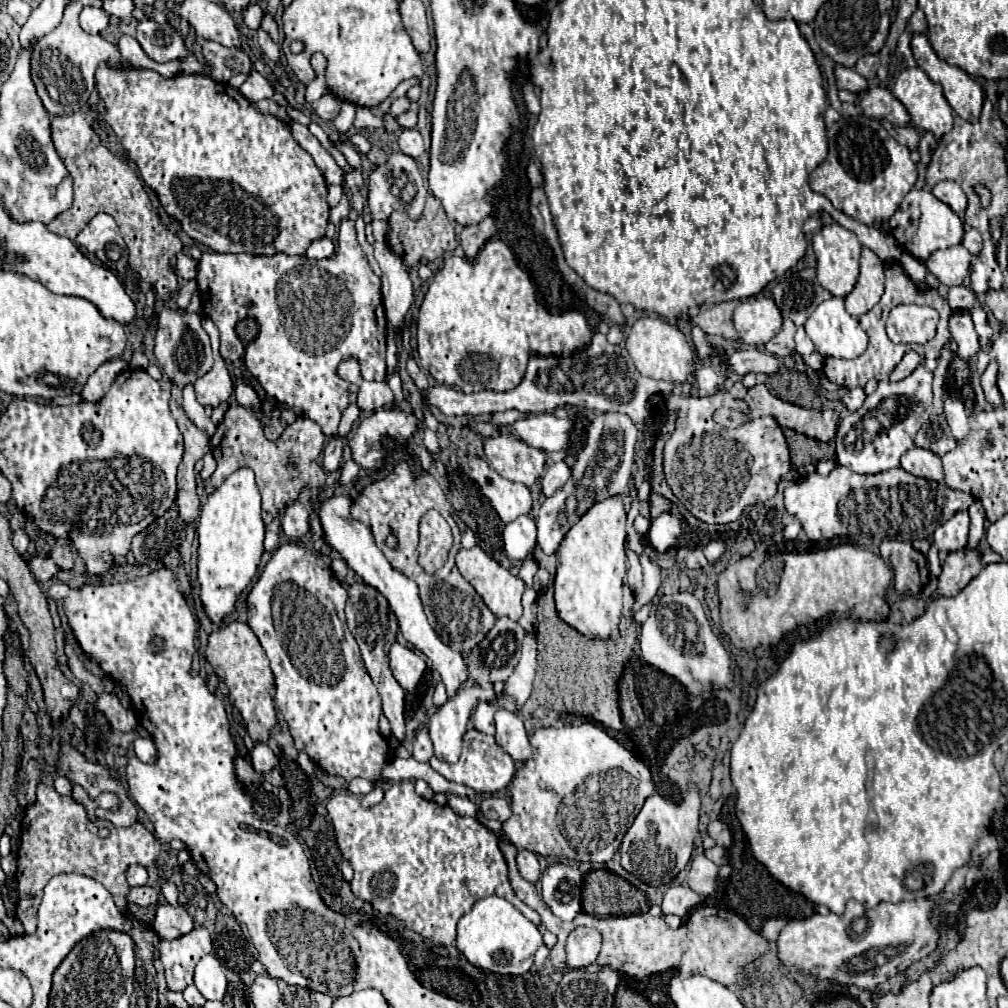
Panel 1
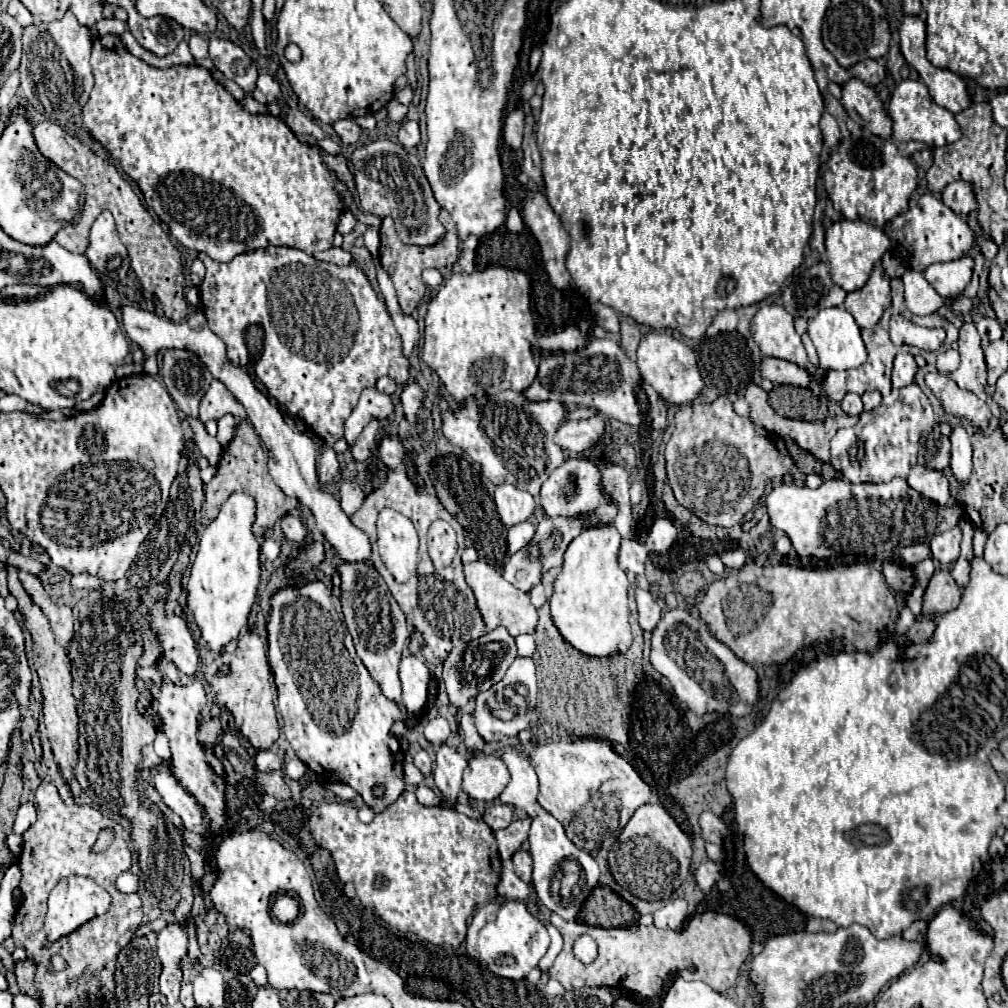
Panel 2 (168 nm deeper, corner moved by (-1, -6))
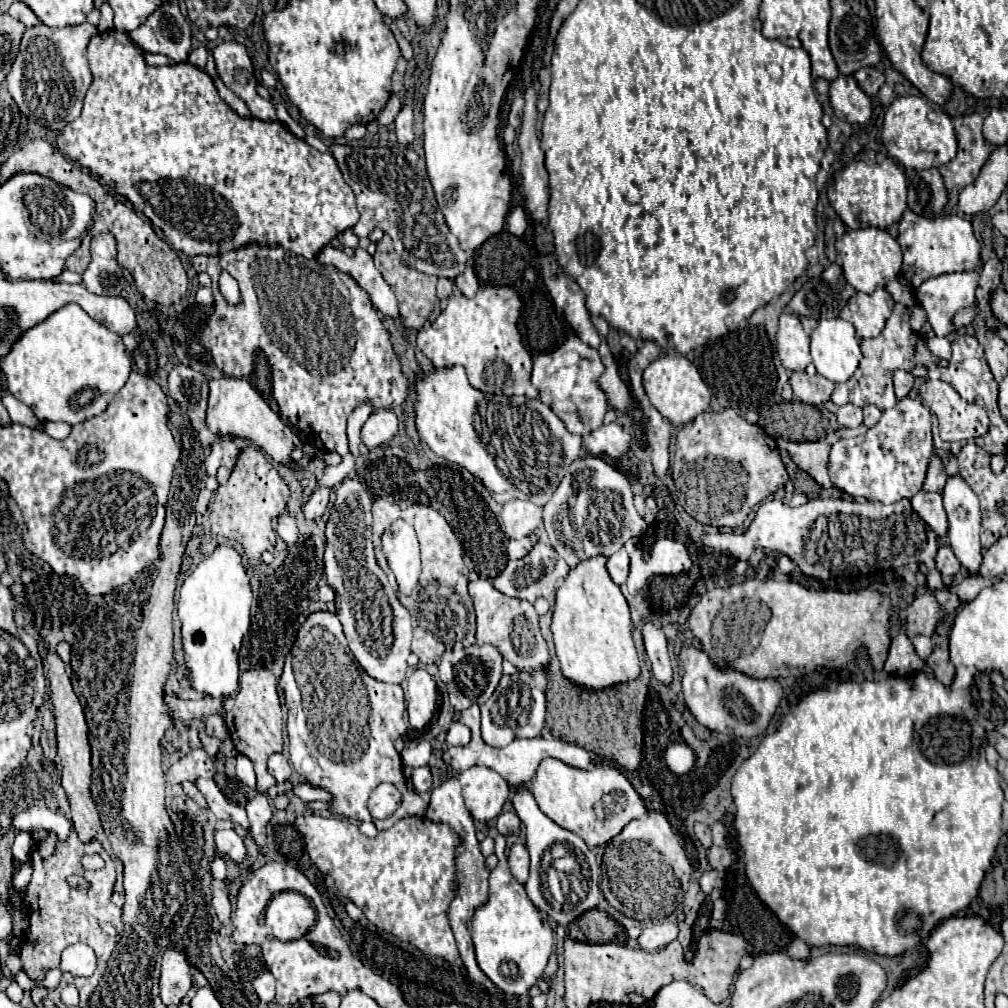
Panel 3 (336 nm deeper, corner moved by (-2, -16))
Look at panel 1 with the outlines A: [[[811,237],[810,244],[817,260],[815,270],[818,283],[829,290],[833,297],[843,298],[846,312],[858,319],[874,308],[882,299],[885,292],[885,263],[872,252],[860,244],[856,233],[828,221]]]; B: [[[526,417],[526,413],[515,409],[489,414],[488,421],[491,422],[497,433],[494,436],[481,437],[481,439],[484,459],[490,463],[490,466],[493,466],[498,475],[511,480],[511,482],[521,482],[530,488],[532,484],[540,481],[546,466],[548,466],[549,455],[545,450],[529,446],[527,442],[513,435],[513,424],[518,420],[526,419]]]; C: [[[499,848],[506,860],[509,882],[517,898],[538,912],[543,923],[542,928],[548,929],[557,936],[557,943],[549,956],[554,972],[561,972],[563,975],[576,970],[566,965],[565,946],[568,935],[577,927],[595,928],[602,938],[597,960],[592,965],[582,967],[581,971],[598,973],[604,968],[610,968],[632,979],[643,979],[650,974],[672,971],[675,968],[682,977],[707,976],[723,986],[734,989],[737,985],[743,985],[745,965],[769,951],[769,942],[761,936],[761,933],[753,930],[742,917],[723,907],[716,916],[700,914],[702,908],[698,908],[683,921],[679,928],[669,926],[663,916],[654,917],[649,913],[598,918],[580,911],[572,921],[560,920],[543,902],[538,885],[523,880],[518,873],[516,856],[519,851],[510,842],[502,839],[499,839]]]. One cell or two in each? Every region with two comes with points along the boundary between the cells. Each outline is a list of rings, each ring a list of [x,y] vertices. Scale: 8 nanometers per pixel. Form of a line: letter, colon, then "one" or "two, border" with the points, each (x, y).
A: two, border (863, 247), (860, 250), (857, 279), (843, 299)
B: one
C: one

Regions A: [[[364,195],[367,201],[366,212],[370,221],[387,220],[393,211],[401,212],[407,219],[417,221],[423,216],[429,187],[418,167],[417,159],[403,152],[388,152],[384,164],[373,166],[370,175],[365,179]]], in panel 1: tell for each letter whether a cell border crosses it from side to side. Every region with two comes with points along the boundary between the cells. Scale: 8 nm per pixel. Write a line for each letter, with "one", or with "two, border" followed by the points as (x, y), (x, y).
A: one

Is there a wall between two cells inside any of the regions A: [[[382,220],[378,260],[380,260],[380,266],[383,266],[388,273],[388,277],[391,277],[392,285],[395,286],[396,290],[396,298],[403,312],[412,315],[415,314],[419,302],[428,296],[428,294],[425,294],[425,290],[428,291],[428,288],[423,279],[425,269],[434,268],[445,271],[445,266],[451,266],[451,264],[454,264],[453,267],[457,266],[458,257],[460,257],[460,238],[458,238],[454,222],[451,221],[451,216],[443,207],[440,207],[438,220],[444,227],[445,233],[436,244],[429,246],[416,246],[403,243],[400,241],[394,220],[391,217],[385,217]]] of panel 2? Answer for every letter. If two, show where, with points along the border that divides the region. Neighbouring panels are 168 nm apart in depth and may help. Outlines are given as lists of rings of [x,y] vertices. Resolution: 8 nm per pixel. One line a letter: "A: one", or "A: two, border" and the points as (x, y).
A: one

